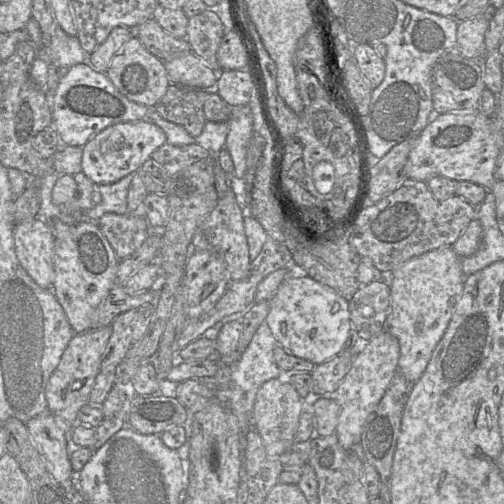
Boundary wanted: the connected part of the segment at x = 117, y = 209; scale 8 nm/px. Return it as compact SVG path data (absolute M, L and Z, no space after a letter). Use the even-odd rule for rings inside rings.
M134 174L111 184L96 185L92 200L95 206L85 213L86 222L94 222L104 214L127 213L127 194Z

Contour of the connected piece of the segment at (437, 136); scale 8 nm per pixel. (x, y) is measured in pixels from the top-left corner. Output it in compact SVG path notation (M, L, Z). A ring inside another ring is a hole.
M462 111L435 115L425 129L414 138L414 145L406 163L406 176L425 182L441 176L457 182L472 182L491 191L497 181L494 170L500 150L489 119L481 112Z

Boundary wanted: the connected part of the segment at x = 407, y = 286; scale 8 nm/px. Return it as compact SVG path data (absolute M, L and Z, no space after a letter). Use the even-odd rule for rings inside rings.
M445 246L414 257L390 273L391 303L384 327L399 342L398 371L410 385L424 373L463 292L465 276L461 261L453 246Z

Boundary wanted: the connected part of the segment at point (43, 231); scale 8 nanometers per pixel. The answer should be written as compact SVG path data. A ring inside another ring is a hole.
M38 217L14 224L13 241L16 257L30 278L41 288L51 290L55 237L47 222Z

